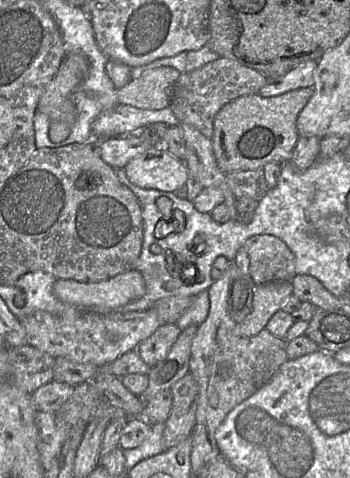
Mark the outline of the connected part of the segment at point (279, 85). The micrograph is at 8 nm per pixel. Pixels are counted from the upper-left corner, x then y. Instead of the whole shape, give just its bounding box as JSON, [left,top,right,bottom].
[259,60,317,97]

